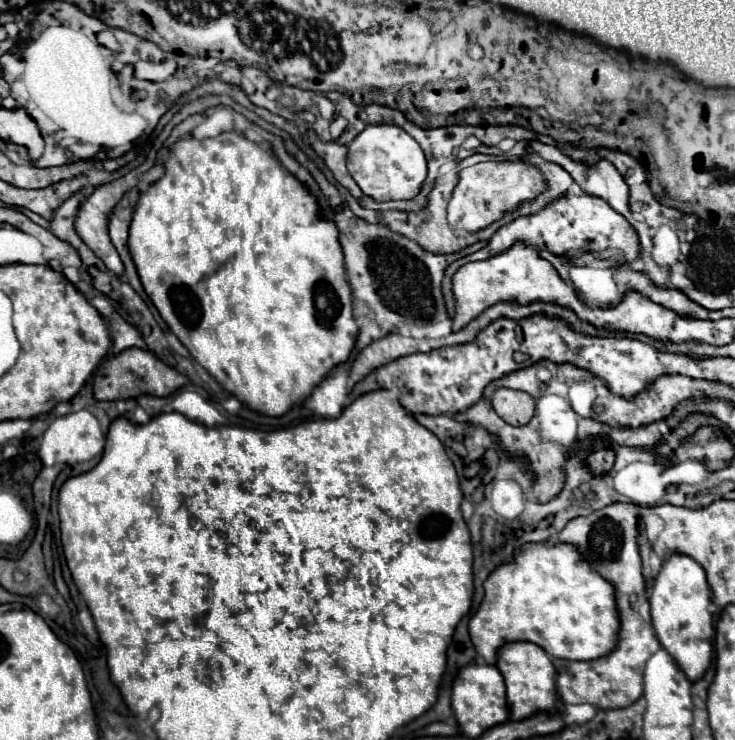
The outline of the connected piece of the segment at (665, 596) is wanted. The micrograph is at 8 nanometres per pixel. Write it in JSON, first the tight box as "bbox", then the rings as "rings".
{"bbox":[650,553,714,683],"rings":[[[674,553],[674,555],[666,557],[658,577],[654,579],[654,587],[652,587],[652,595],[650,595],[652,625],[654,625],[654,631],[656,631],[656,637],[658,637],[660,645],[662,645],[662,649],[670,651],[670,655],[674,655],[674,661],[678,663],[678,667],[682,667],[682,671],[686,671],[686,677],[692,683],[702,679],[702,675],[710,667],[710,659],[712,659],[714,625],[712,625],[712,615],[708,611],[708,607],[710,607],[710,587],[706,583],[704,569],[688,555]]]}

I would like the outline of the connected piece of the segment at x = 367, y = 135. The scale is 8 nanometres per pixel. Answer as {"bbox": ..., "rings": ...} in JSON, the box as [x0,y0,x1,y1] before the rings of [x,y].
{"bbox":[348,125,426,203],"rings":[[[368,125],[348,145],[348,173],[364,195],[378,203],[414,199],[426,179],[426,157],[420,145],[396,125]]]}

